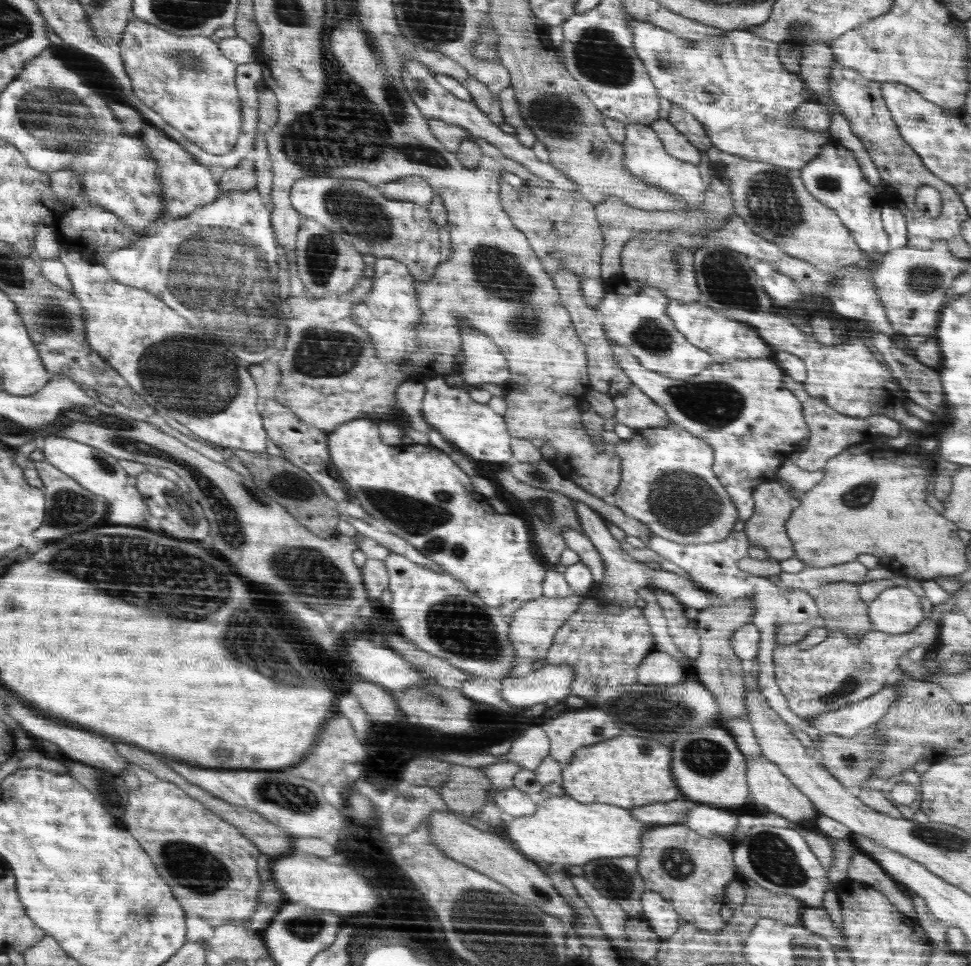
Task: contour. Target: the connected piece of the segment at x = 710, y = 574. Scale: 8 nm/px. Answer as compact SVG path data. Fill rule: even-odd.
M734 531L734 534L730 534L729 537L726 537L720 542L714 542L710 544L678 544L670 540L666 540L658 535L652 535L649 538L650 541L647 542L652 550L656 551L656 554L659 554L663 559L669 560L678 566L678 568L684 568L686 574L688 574L689 579L693 580L700 588L704 588L706 592L710 594L715 594L717 596L718 605L728 605L732 602L738 602L739 600L745 600L745 598L751 598L753 602L753 608L756 609L754 612L754 620L751 622L754 626L760 627L761 640L760 640L760 654L758 655L759 662L759 691L761 695L766 698L768 706L776 712L776 714L787 724L794 728L804 730L808 736L814 742L814 745L817 747L818 751L821 746L822 734L818 732L815 728L809 726L806 720L802 720L797 714L794 714L790 707L787 705L787 700L782 694L782 691L779 689L779 686L776 684L776 677L774 674L774 663L773 663L773 650L776 648L775 644L775 629L778 628L779 624L790 623L800 624L801 622L811 622L814 620L819 621L820 617L817 612L817 606L814 598L812 598L806 591L800 589L792 589L789 591L777 583L771 582L766 577L757 577L738 568L737 562L741 558L748 557L747 550L749 549L749 542L746 536L746 533L742 531Z

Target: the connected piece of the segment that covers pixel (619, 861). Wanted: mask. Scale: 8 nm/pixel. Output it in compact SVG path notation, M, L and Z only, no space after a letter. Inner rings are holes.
M635 856L599 858L586 863L584 876L590 878L590 883L602 890L606 898L622 902L630 914L640 914L641 896L646 889L637 868Z

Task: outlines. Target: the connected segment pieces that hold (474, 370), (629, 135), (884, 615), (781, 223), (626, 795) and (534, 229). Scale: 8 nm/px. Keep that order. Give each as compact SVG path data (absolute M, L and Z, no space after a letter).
M462 323L460 327L463 332L466 363L460 366L464 383L459 389L469 392L478 384L487 387L491 384L507 385L510 371L502 352L492 344L488 335L472 330L466 323Z
M625 125L626 140L621 142L625 149L624 161L629 171L637 178L647 182L649 186L657 186L668 194L681 198L690 209L700 208L704 202L705 191L708 190L698 164L694 161L678 159L671 155L664 146L655 126Z
M904 583L880 593L878 598L868 602L868 609L875 630L888 634L910 632L924 618L920 597Z
M745 159L722 171L731 180L734 214L745 219L762 238L778 244L786 254L827 270L838 270L866 260L852 231L841 221L837 211L810 194L799 169Z
M618 735L610 742L588 746L586 750L578 749L578 758L564 765L560 785L566 795L581 803L599 802L632 810L634 807L670 802L680 796L680 789L672 780L670 760L670 750L660 742Z
M501 177L499 181L506 214L513 218L514 226L522 230L548 275L570 271L583 278L601 278L603 234L595 217L595 205L590 204L580 193L564 192L560 188L531 185L514 188Z

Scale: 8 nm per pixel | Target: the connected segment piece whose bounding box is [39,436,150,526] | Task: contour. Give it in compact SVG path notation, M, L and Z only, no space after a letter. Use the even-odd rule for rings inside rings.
M50 436L45 438L39 446L48 461L60 470L66 472L72 478L78 479L82 486L89 488L100 496L104 496L109 502L108 524L126 524L126 526L138 526L148 522L150 508L144 500L144 495L136 485L130 482L128 472L121 466L119 458L100 450L89 443L70 440L63 436Z

